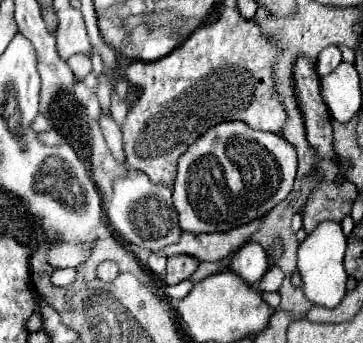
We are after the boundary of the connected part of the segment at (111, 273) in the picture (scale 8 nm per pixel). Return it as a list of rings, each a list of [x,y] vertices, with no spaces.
[[[104,261],[100,267],[98,267],[98,273],[96,273],[104,283],[112,283],[118,275],[120,275],[120,269],[114,261]]]

